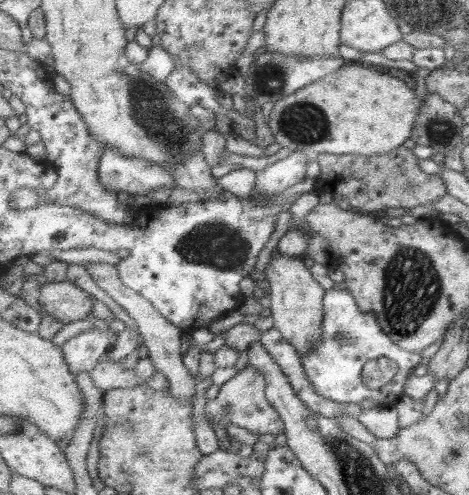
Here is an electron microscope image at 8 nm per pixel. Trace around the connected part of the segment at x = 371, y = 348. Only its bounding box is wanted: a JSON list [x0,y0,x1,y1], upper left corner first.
[303,289,422,407]

